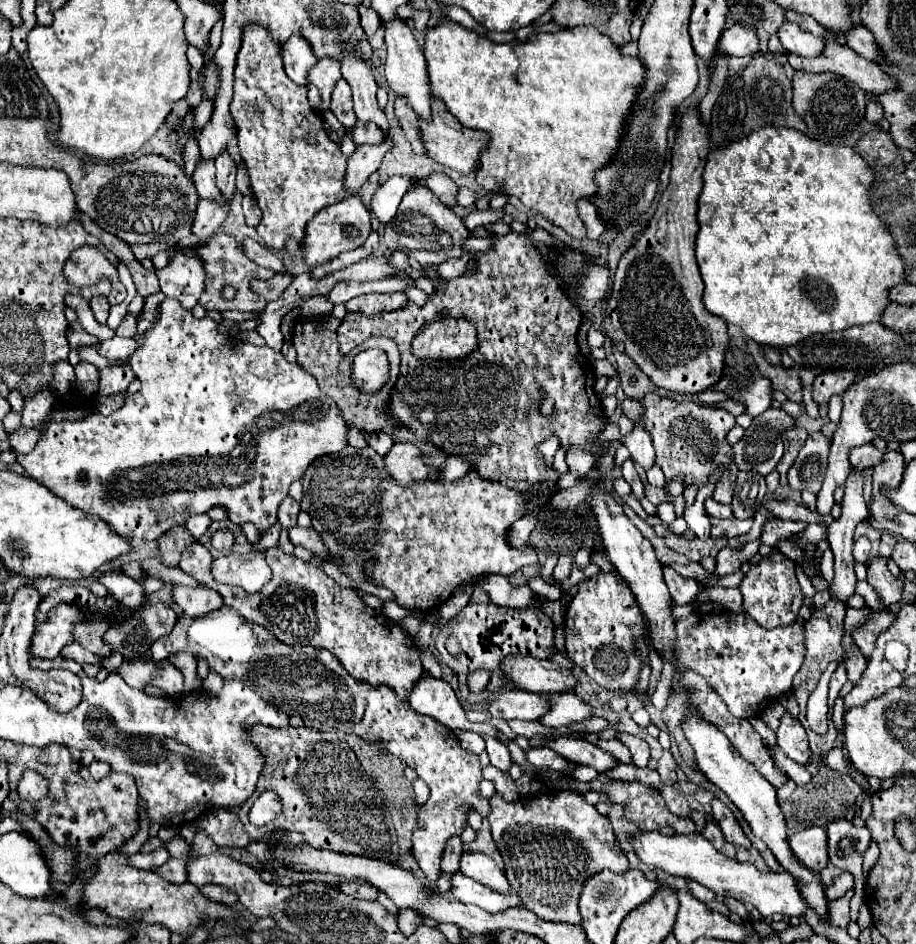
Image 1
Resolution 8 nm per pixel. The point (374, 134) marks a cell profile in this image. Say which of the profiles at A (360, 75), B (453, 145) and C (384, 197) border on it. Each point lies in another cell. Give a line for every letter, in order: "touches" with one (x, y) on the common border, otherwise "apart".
A: touches (375, 126)
B: apart
C: apart

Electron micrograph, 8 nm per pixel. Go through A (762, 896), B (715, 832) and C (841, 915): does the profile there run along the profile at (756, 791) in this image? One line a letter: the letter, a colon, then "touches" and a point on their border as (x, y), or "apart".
A: touches (798, 887)
B: apart
C: touches (827, 912)

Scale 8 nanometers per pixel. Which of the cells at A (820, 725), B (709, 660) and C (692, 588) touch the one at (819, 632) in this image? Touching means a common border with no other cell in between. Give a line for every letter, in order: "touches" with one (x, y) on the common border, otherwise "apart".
A: touches (819, 679)
B: touches (804, 656)
C: apart

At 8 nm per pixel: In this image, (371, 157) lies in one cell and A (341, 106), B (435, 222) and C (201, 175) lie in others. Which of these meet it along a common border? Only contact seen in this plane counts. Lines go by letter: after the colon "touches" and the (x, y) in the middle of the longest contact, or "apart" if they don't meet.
A: apart
B: apart
C: apart

